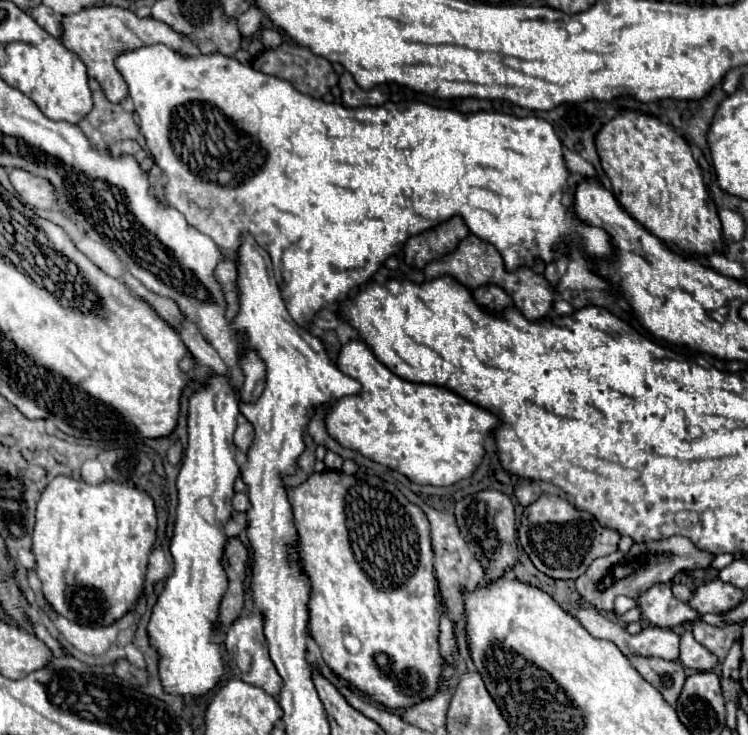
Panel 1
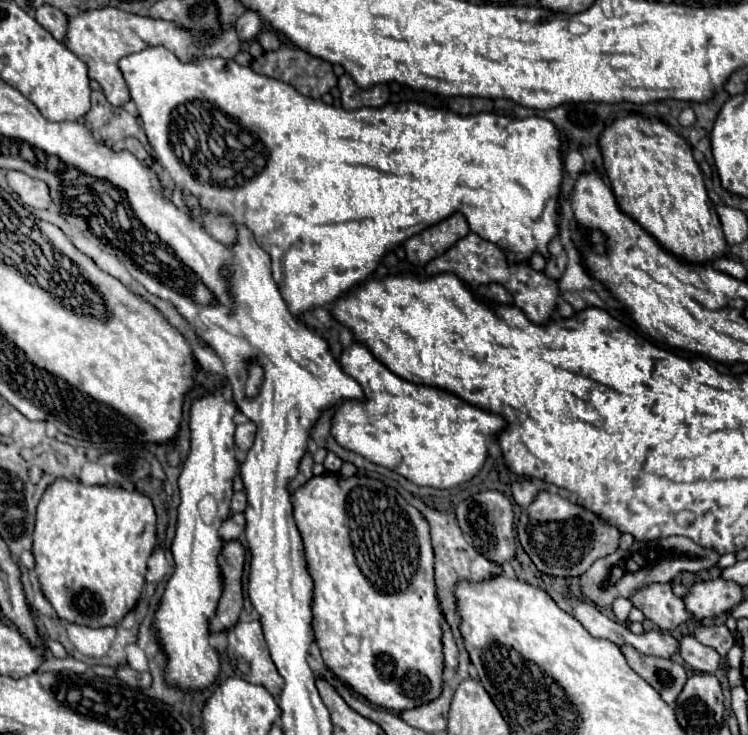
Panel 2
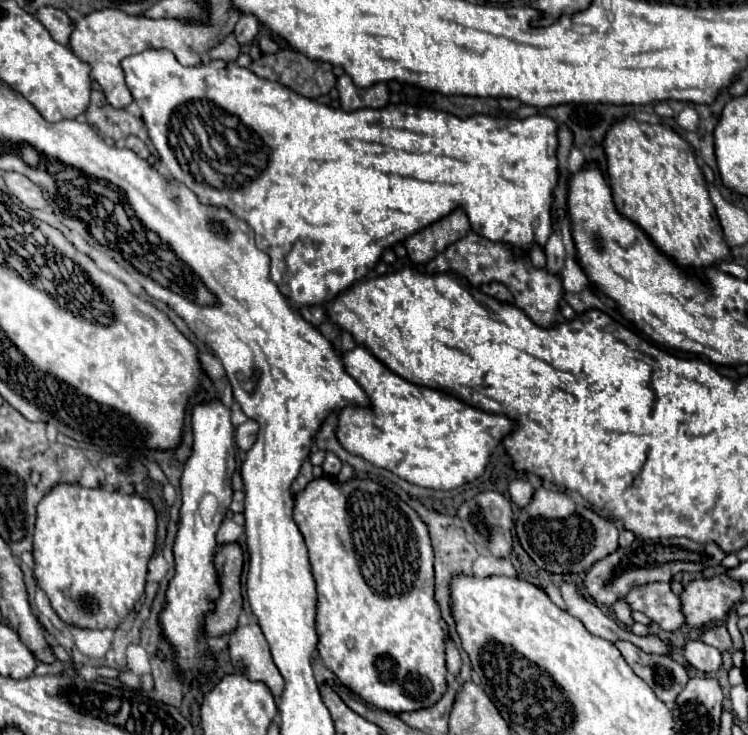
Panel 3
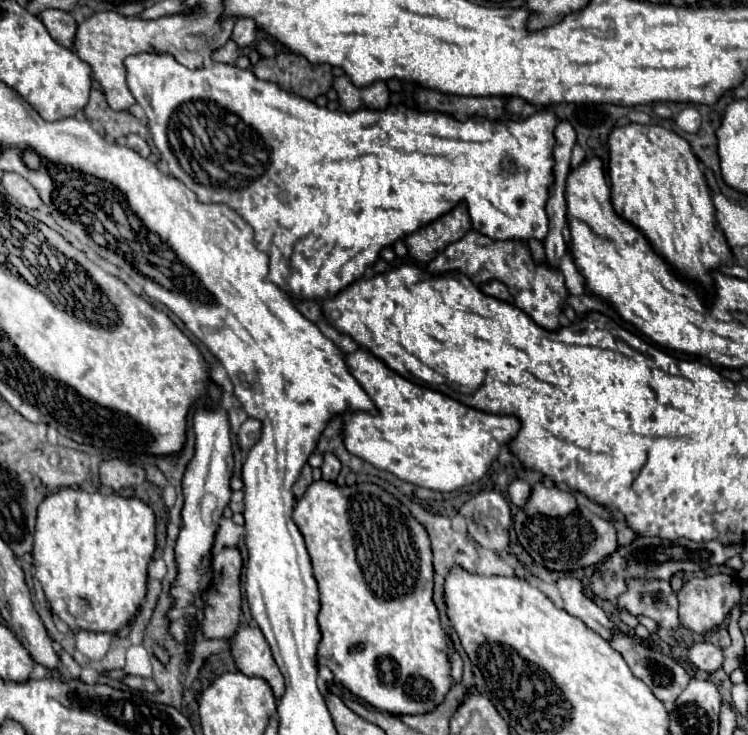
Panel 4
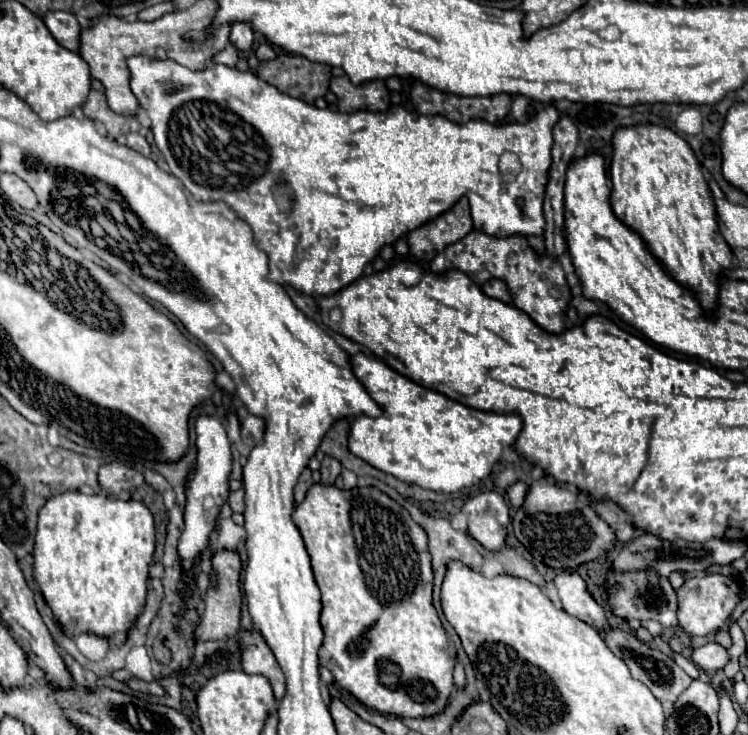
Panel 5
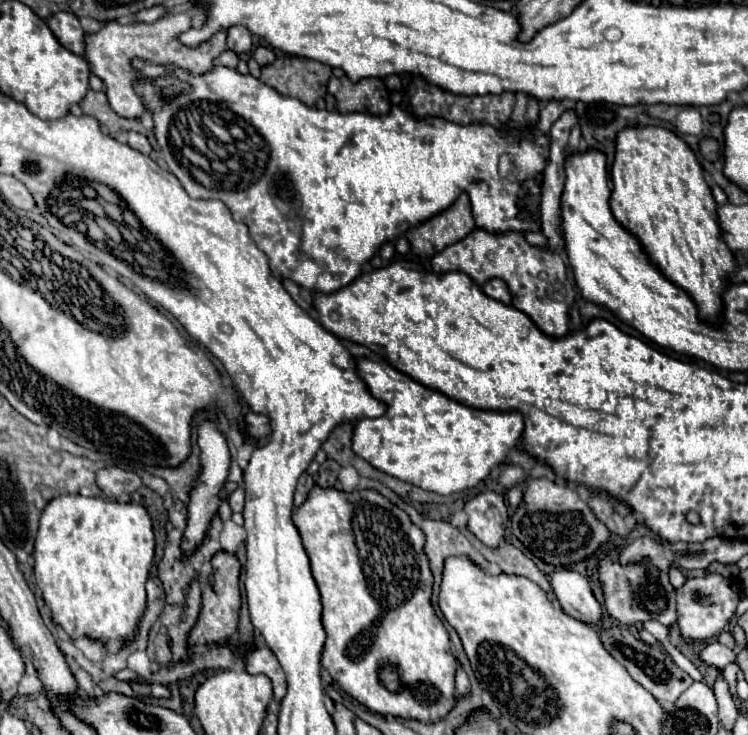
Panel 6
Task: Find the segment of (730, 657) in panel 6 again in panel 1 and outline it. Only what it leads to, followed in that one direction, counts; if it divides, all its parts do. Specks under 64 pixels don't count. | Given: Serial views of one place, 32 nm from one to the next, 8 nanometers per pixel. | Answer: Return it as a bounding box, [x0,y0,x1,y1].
[680,624,718,670]

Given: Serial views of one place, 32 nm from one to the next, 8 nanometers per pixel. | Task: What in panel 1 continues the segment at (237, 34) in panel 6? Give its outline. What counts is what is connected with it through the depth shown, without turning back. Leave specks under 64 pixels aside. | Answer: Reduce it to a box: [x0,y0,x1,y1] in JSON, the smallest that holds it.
[238,6,264,36]

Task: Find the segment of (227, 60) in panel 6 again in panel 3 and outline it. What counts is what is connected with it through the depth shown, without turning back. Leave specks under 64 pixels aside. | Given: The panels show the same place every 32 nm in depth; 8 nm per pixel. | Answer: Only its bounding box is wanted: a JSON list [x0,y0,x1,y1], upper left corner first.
[208,34,240,60]

